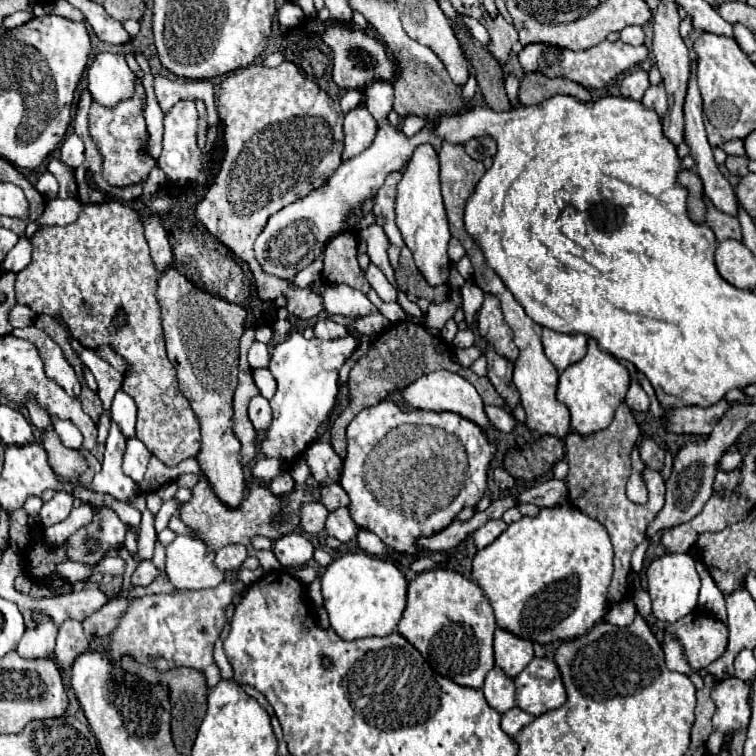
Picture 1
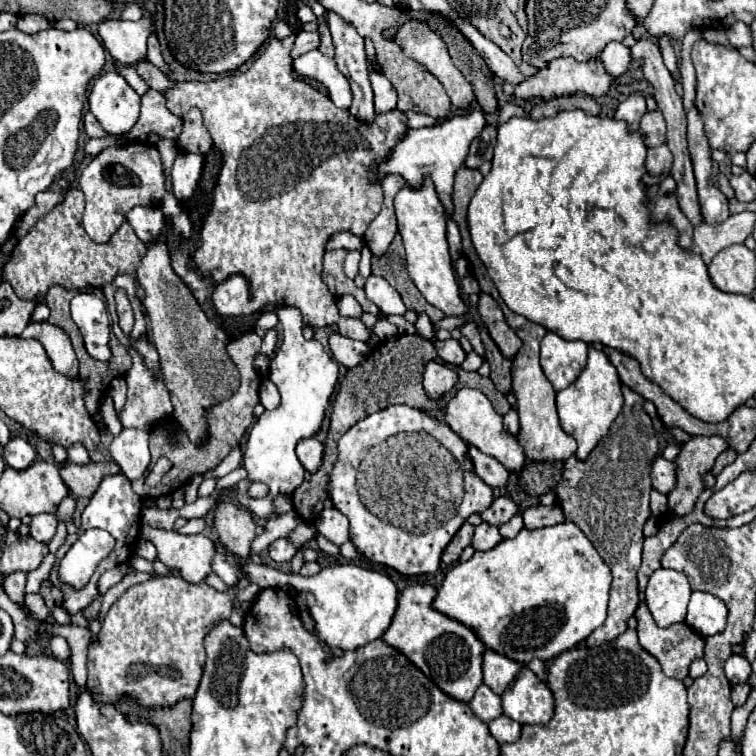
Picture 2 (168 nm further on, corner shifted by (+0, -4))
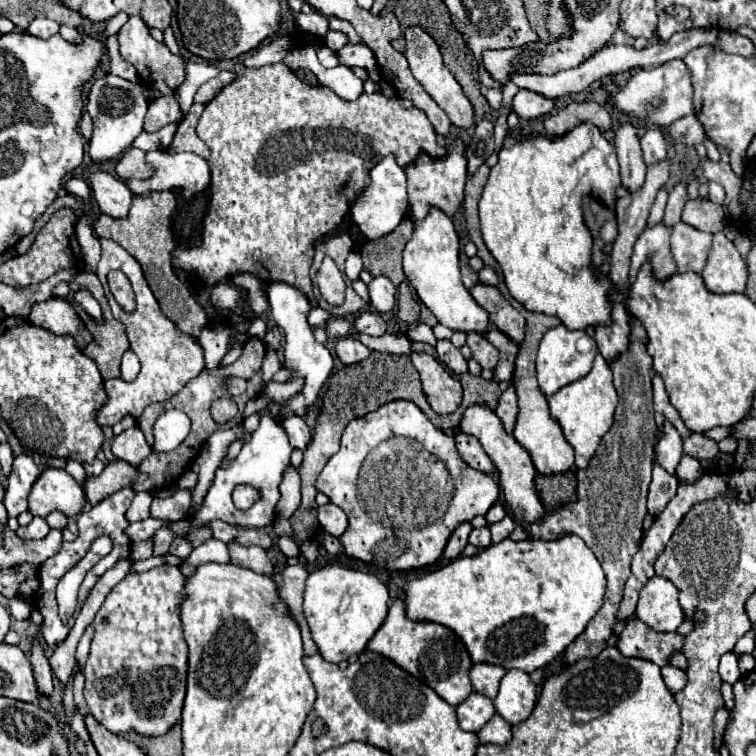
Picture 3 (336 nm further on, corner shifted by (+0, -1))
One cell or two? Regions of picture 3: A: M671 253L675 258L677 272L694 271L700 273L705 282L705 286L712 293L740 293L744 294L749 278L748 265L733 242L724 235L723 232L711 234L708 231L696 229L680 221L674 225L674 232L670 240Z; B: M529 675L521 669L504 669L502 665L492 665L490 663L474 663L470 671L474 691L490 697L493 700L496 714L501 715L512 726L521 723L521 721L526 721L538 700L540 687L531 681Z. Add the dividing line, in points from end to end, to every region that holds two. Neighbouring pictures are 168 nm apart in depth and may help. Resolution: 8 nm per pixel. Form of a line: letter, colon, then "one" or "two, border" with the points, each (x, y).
A: two, border (714, 234), (706, 262), (700, 271), (701, 273)
B: two, border (508, 669), (499, 681), (498, 690), (493, 700)

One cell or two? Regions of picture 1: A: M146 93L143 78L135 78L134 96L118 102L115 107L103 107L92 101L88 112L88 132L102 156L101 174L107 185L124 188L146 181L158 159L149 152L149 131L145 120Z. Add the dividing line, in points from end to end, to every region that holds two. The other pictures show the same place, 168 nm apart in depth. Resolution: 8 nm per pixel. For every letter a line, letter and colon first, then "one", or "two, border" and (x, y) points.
A: one

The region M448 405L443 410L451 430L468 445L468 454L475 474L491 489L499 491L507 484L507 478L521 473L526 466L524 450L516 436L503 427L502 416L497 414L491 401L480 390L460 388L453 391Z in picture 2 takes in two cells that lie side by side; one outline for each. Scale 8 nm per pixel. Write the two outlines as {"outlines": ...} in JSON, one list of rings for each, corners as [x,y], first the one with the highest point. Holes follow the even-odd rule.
{"outlines":[[[[460,388],[453,391],[448,405],[443,410],[446,423],[451,430],[461,437],[467,445],[476,446],[484,454],[493,456],[512,475],[521,473],[526,466],[524,450],[516,436],[503,427],[502,416],[497,414],[491,401],[480,390],[472,388]]],[[[468,445],[468,454],[473,463],[475,474],[485,482],[491,489],[499,491],[507,484],[507,478],[512,478],[512,474],[504,468],[493,456],[488,456],[481,452],[476,446]]]]}

